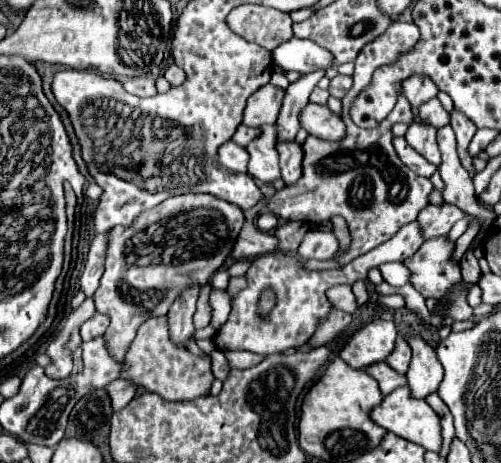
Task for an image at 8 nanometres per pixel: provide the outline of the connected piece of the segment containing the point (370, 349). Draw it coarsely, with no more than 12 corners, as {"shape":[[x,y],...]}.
{"shape":[[374,320],[358,330],[340,356],[356,370],[394,350],[394,322]]}

